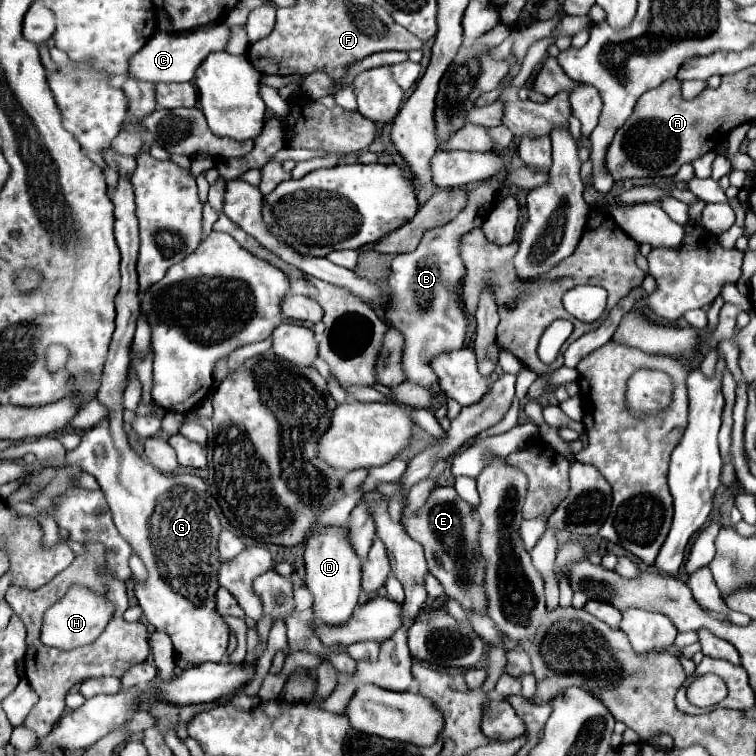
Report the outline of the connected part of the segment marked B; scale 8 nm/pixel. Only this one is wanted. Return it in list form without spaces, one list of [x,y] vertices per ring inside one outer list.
[[[481,182],[479,186],[467,192],[467,206],[447,224],[427,230],[419,246],[409,252],[395,256],[391,262],[389,276],[389,294],[391,300],[385,308],[385,316],[393,328],[401,330],[405,336],[403,348],[403,370],[407,380],[419,382],[421,386],[433,386],[437,382],[431,360],[433,356],[461,348],[467,332],[467,318],[459,304],[461,298],[461,280],[465,276],[465,266],[459,256],[459,244],[463,234],[479,226],[487,216],[489,206],[493,204],[493,184]]]

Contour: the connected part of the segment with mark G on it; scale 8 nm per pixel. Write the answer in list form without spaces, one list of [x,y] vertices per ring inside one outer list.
[[[119,176],[111,198],[115,206],[115,240],[121,250],[121,290],[115,298],[117,330],[113,334],[101,388],[97,400],[109,414],[83,434],[81,444],[67,452],[65,464],[77,464],[99,482],[113,514],[119,534],[133,546],[147,568],[147,580],[135,582],[135,596],[143,616],[155,630],[163,630],[173,640],[175,652],[187,664],[221,662],[227,654],[229,626],[215,610],[215,592],[219,588],[219,552],[217,540],[221,522],[213,510],[213,498],[201,478],[191,474],[165,476],[151,464],[141,460],[129,446],[123,428],[123,390],[129,370],[129,348],[137,328],[139,310],[139,282],[137,282],[137,254],[139,230],[135,216],[133,186],[127,176]]]

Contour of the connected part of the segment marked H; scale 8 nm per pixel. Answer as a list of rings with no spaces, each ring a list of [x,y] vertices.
[[[71,586],[69,594],[47,610],[44,614],[41,632],[41,641],[47,646],[71,650],[75,646],[91,644],[105,629],[111,618],[111,602],[91,594],[87,588]]]

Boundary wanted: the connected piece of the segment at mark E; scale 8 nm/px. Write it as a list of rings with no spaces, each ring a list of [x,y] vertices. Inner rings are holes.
[[[435,488],[425,506],[411,518],[405,520],[407,534],[417,540],[429,564],[429,572],[441,582],[445,596],[457,600],[465,612],[487,614],[487,594],[483,590],[487,562],[479,550],[479,520],[475,510],[467,506],[455,492],[455,488]]]

